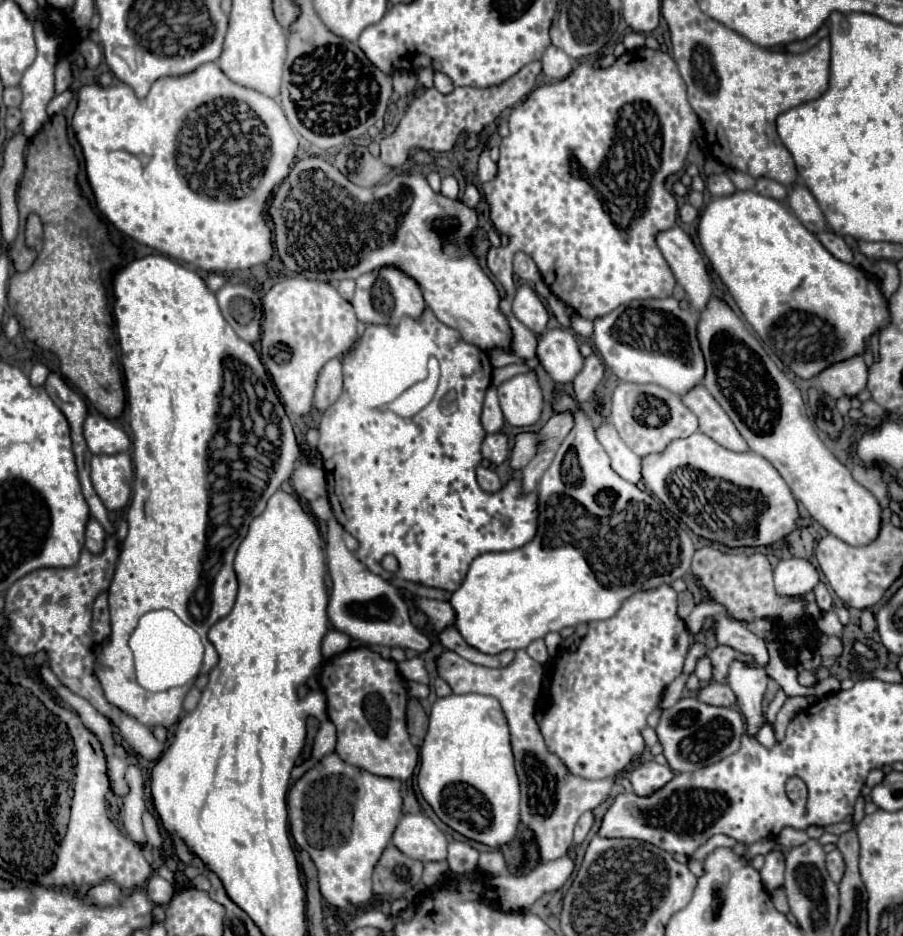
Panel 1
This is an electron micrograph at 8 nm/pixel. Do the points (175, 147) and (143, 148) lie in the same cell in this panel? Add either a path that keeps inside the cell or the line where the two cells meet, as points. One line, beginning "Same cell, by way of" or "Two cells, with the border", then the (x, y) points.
Same cell, by way of (154, 128)

